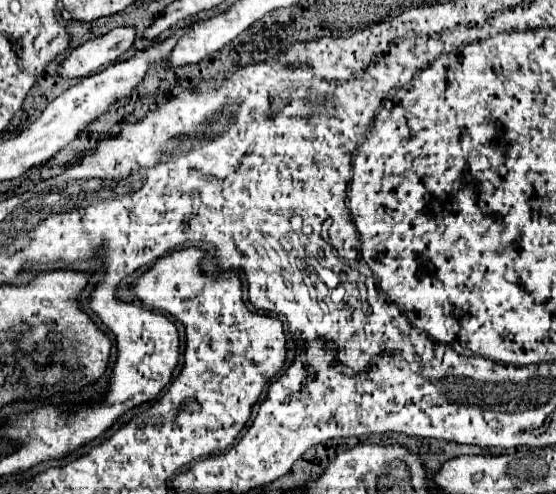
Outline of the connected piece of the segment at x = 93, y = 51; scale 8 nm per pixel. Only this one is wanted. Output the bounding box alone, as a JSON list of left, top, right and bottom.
[57,28,135,80]

